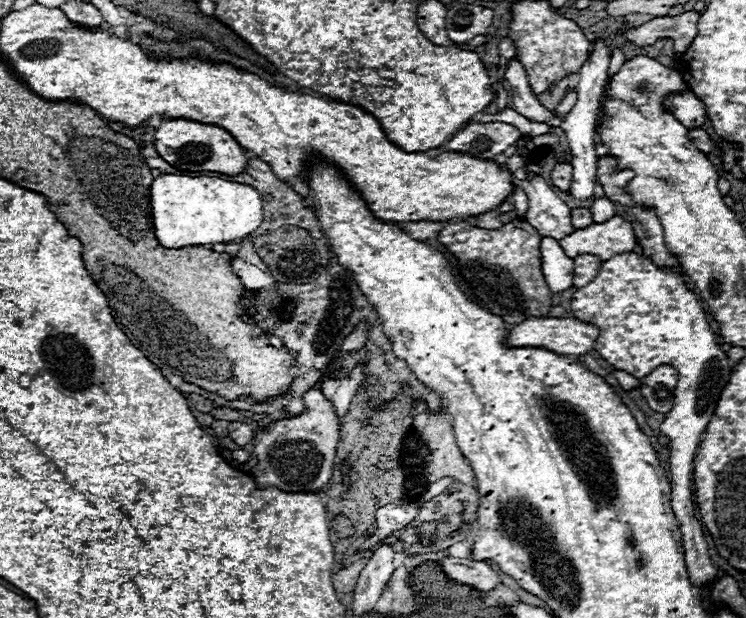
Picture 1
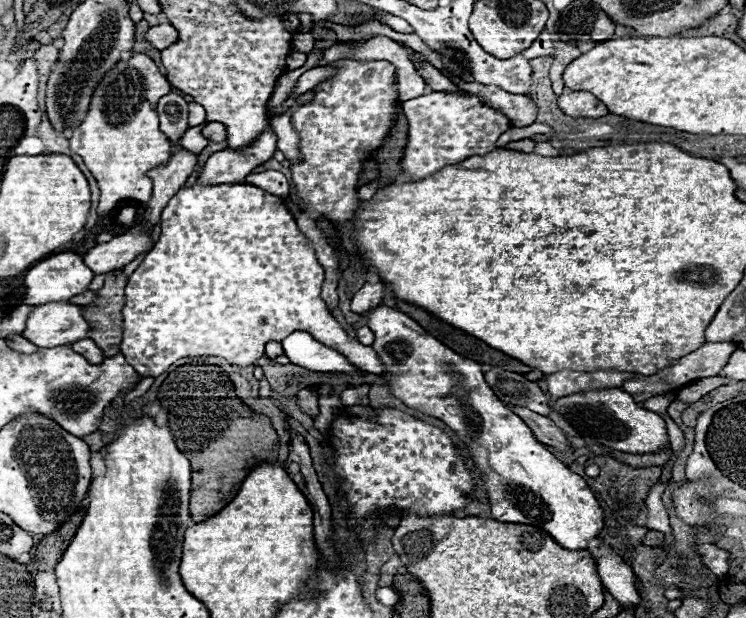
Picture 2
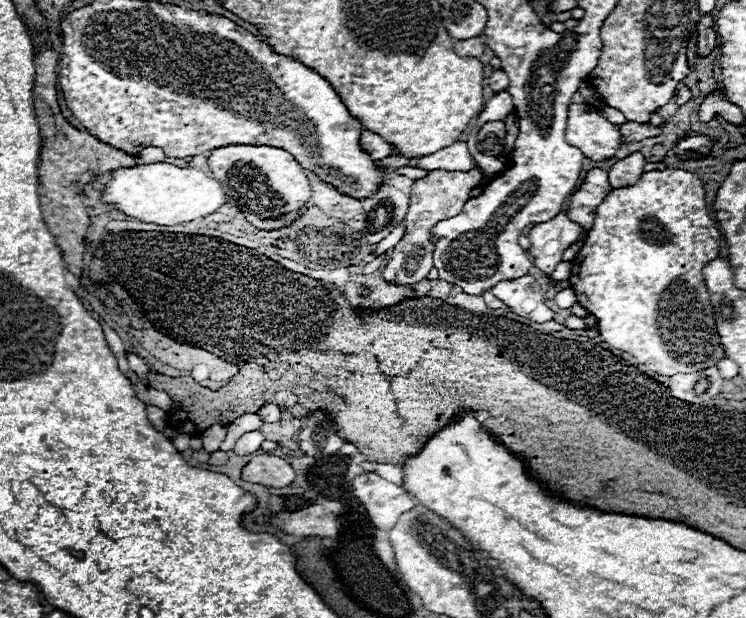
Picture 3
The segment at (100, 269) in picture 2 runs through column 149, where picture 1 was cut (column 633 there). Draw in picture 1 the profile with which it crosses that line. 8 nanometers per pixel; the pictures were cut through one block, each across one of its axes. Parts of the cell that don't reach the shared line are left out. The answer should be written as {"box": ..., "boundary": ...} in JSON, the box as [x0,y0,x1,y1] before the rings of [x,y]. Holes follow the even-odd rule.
{"box":[560,216,636,260],"boundary":[[[612,216],[602,224],[590,224],[572,232],[560,240],[560,246],[570,258],[584,252],[600,260],[610,260],[616,254],[632,252],[636,248],[636,236],[632,232],[632,222],[622,216]]]}

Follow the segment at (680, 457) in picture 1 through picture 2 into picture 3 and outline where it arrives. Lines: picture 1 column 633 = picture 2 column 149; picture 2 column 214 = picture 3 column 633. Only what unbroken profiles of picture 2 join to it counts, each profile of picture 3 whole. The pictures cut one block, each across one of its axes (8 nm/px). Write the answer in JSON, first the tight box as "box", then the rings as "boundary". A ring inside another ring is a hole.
{"box":[570,170,724,376],"boundary":[[[664,170],[664,172],[644,172],[640,176],[640,180],[634,186],[626,186],[626,188],[616,188],[612,190],[602,204],[596,210],[596,218],[594,218],[594,226],[582,246],[582,250],[578,252],[578,256],[572,260],[572,274],[570,274],[570,286],[576,292],[578,304],[582,304],[592,316],[596,316],[598,320],[598,332],[602,336],[604,342],[608,342],[612,348],[624,350],[630,356],[638,358],[640,364],[644,364],[648,370],[652,370],[654,374],[660,376],[674,376],[680,372],[692,372],[692,370],[704,370],[708,366],[716,366],[716,362],[720,358],[724,358],[724,350],[720,346],[720,336],[716,334],[716,324],[714,324],[714,312],[710,306],[710,294],[708,288],[704,284],[704,276],[702,270],[710,260],[716,260],[720,254],[720,244],[722,244],[722,236],[716,230],[716,224],[712,222],[712,218],[708,216],[706,210],[706,200],[704,200],[704,188],[702,182],[696,174],[690,174],[686,170]]]}

